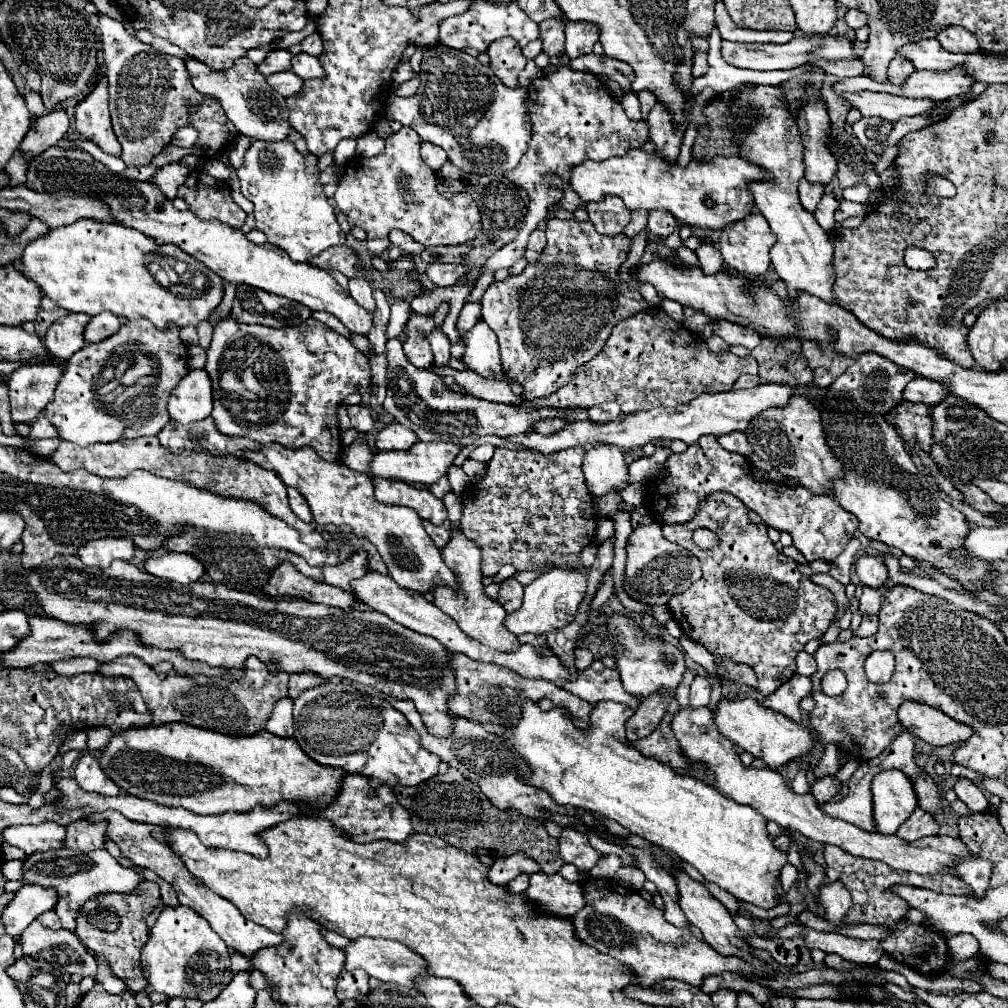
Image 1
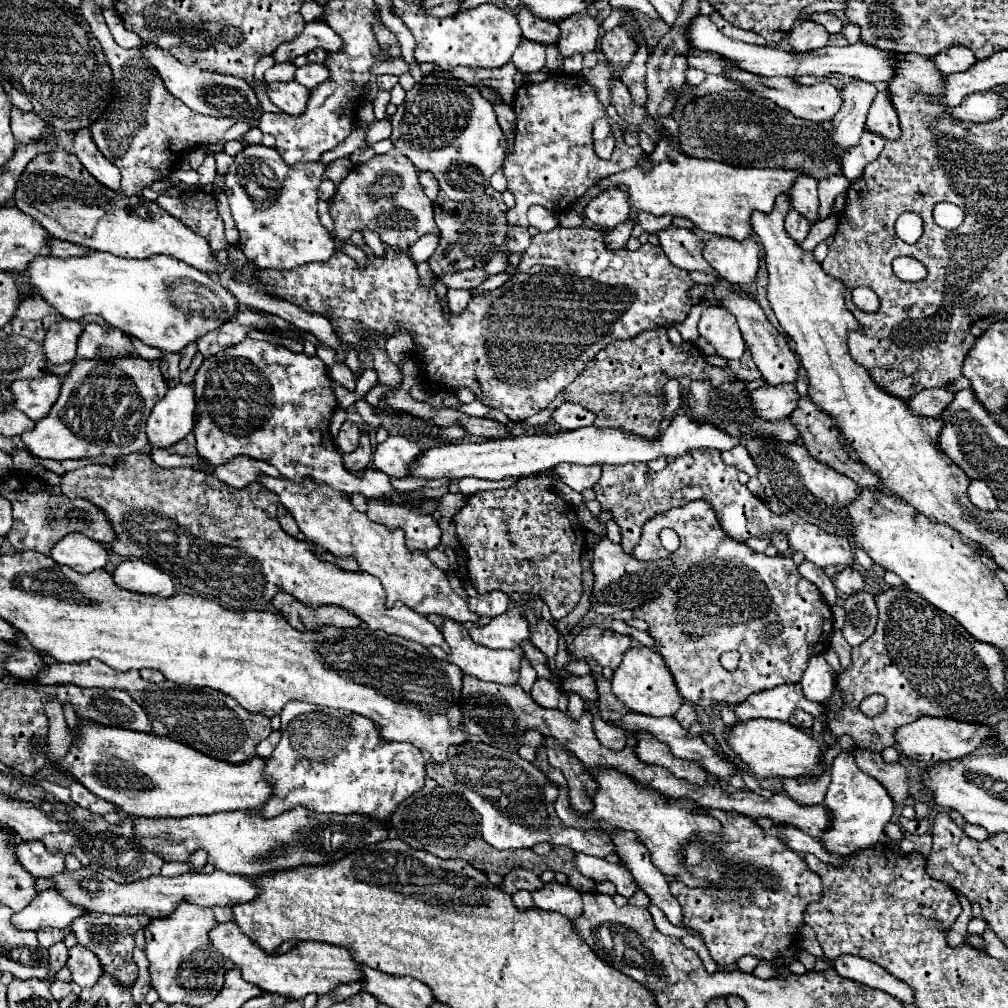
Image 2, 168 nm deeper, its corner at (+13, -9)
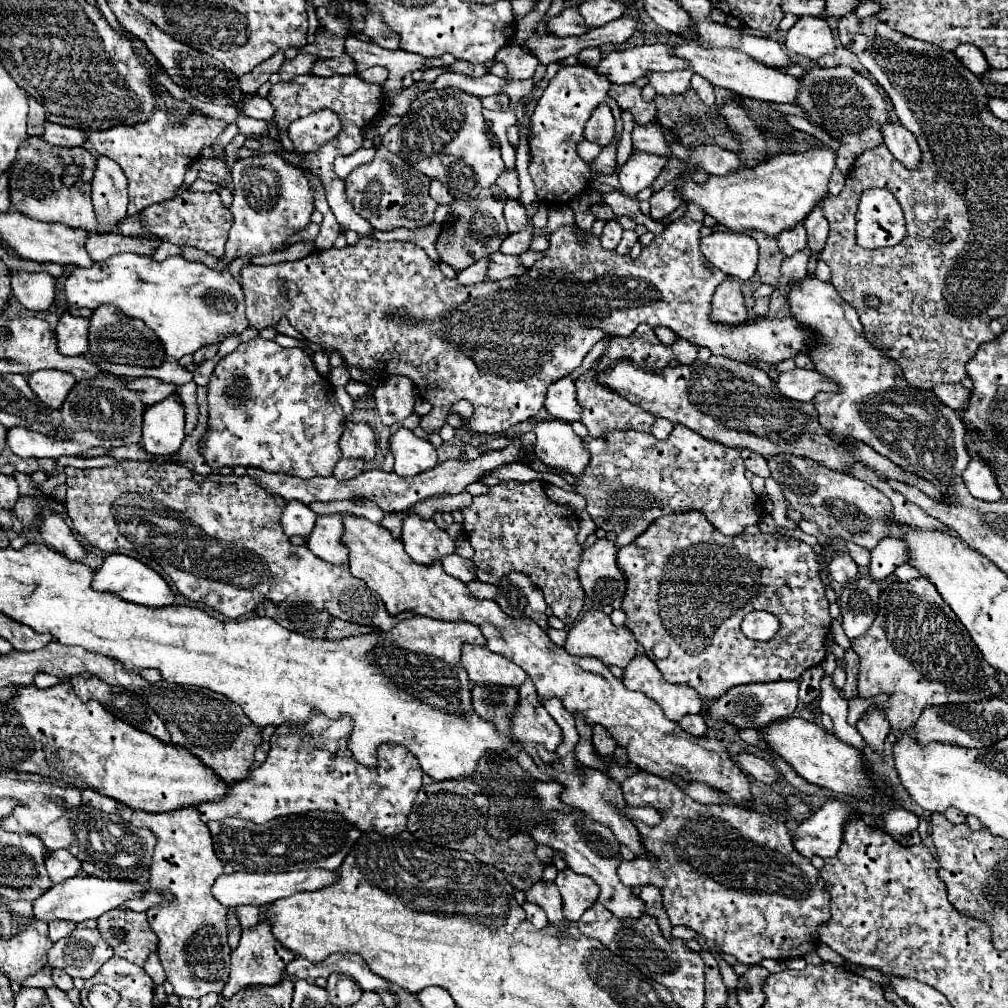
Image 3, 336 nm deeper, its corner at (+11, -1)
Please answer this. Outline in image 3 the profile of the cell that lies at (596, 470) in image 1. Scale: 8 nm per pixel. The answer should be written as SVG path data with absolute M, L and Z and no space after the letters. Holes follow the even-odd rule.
M540 421L534 427L536 433L536 455L550 467L562 469L570 475L580 475L588 463L590 453L586 451L582 437L564 421Z

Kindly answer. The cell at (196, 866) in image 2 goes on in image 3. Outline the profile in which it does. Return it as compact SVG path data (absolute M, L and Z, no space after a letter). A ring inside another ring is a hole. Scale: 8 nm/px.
M196 807L168 813L134 811L130 823L150 829L158 839L150 865L152 877L148 887L160 887L158 891L170 891L178 899L174 905L160 905L146 911L148 923L158 937L158 957L166 971L166 979L178 997L200 999L208 993L220 993L230 967L230 947L226 941L228 909L210 893L212 883L224 871L222 861L214 855L206 823L200 819Z

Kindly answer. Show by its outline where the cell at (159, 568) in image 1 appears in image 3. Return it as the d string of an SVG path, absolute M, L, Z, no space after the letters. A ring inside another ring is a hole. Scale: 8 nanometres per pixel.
M114 553L108 555L102 563L102 567L96 571L94 577L94 589L102 589L102 591L112 591L118 593L122 599L126 601L134 601L140 605L150 605L150 607L158 607L158 605L172 605L174 603L174 593L168 587L168 583L164 581L164 577L160 573L156 573L152 567L144 565L142 561L122 555L122 553Z

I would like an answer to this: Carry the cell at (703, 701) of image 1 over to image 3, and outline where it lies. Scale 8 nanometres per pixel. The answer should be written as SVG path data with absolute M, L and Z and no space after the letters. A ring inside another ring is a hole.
M696 713L696 715L684 715L684 717L678 721L678 725L680 725L686 733L690 733L690 735L696 735L696 737L706 735L706 723L704 723L704 717L702 717L700 713Z

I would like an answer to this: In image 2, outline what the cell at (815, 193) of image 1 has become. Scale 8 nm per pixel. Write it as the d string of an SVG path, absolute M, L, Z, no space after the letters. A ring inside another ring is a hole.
M790 209L788 215L784 217L784 229L788 231L788 235L790 235L794 241L802 243L802 241L806 239L808 231L810 231L810 223L808 223L804 217L800 217L800 213L796 213L794 209Z

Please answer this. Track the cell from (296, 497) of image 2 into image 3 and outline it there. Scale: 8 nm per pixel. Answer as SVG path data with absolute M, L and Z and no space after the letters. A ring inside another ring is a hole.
M340 513L340 517L344 523L342 543L350 551L350 573L358 579L364 579L366 585L380 595L390 615L414 611L432 619L470 621L480 625L486 637L486 647L516 661L516 665L520 665L532 679L540 699L560 697L570 713L580 711L590 725L598 723L606 727L616 743L626 747L628 759L640 769L664 779L702 781L718 791L728 793L736 805L744 799L750 799L750 779L732 763L722 741L686 733L678 723L664 717L656 701L638 691L628 691L602 661L594 657L568 655L562 647L554 645L534 621L512 619L496 601L470 597L466 583L450 577L442 569L440 561L434 561L432 565L414 563L406 555L402 539L394 539L392 533L382 525L352 513Z

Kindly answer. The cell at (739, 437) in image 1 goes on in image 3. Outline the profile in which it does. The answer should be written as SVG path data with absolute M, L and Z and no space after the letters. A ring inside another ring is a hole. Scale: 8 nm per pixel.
M738 449L738 451L742 455L748 471L752 471L754 475L760 475L760 477L768 477L770 475L768 463L766 463L766 459L760 453L754 453L752 449Z

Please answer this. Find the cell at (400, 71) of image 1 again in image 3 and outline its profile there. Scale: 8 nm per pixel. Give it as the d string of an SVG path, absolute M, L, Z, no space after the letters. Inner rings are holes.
M370 67L364 73L360 73L360 77L368 83L378 83L382 85L388 79L388 69L386 67Z

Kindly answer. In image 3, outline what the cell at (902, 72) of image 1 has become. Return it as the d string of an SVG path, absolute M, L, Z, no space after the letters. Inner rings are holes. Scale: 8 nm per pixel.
M886 121L882 127L882 137L890 153L908 169L918 167L920 161L920 147L916 143L916 137L898 121Z

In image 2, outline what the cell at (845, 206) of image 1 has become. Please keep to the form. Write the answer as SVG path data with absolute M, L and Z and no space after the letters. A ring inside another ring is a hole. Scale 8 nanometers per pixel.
M826 217L826 219L814 223L812 229L810 229L810 233L808 233L808 237L806 237L804 243L802 243L804 251L814 251L814 247L816 247L820 241L824 241L826 237L834 235L834 231L836 231L836 217Z

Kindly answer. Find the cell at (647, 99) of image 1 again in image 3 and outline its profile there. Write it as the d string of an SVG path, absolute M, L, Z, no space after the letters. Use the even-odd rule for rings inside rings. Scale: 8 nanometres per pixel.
M692 69L670 71L670 73L648 73L648 85L654 87L658 95L682 95L692 89L690 85Z

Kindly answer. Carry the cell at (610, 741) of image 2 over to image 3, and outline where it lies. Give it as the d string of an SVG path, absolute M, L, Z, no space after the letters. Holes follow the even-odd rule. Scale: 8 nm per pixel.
M594 725L594 735L592 735L592 743L596 747L596 751L600 755L612 755L616 749L616 741L614 737L608 733L606 727L602 725Z

